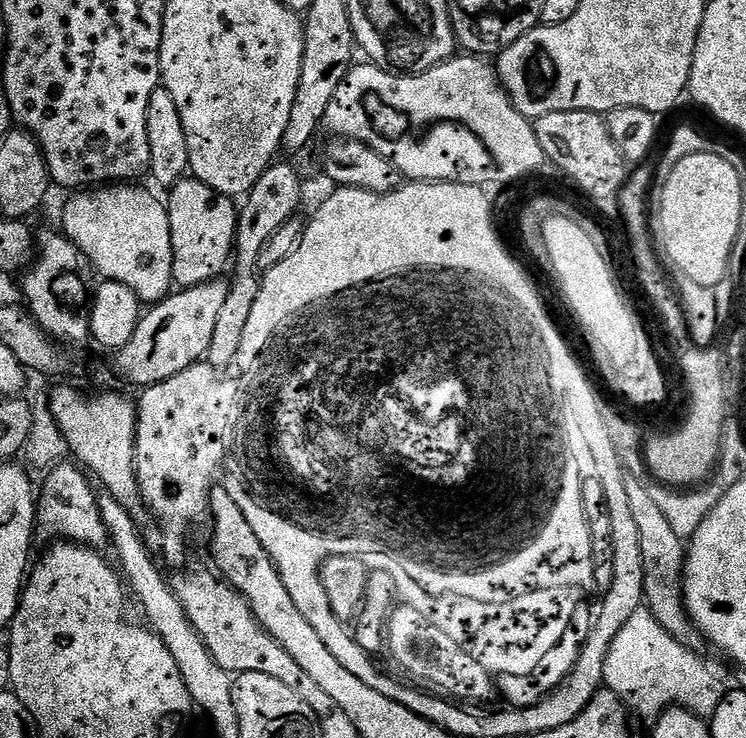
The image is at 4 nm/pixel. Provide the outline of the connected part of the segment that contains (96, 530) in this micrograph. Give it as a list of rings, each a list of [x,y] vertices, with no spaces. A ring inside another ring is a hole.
[[[61,462],[47,469],[48,477],[44,480],[44,485],[39,485],[38,495],[36,496],[36,527],[35,535],[40,536],[47,542],[71,542],[73,544],[82,544],[85,548],[100,550],[109,543],[108,531],[106,524],[102,522],[102,514],[100,513],[100,504],[97,493],[92,493],[93,485],[81,471],[70,462]]]

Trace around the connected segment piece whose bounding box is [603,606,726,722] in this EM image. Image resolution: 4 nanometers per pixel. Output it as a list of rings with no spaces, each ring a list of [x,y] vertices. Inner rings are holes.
[[[642,606],[630,614],[626,626],[618,630],[618,638],[610,642],[610,650],[606,654],[606,666],[604,667],[603,687],[608,688],[628,709],[629,713],[641,716],[647,722],[655,722],[667,708],[685,708],[687,712],[701,718],[710,718],[718,710],[726,693],[725,686],[720,685],[718,677],[712,673],[712,668],[700,656],[692,653],[693,649],[686,644],[680,644],[654,618],[647,606]]]

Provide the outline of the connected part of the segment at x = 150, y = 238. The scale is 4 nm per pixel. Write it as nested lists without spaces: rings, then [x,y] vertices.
[[[112,184],[90,188],[72,197],[62,210],[61,231],[71,241],[85,261],[102,274],[104,280],[112,280],[131,290],[144,304],[159,303],[171,293],[173,244],[170,242],[167,205],[136,184]]]

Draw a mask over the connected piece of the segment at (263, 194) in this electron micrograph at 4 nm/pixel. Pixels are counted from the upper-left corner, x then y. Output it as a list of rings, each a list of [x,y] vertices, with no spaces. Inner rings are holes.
[[[273,163],[264,172],[262,178],[248,193],[244,206],[241,205],[237,215],[236,243],[234,245],[234,270],[229,279],[226,301],[218,313],[217,325],[208,347],[207,363],[217,370],[228,367],[236,359],[238,346],[241,345],[242,333],[247,319],[254,306],[254,299],[260,289],[258,277],[259,262],[262,250],[282,225],[289,223],[302,198],[302,184],[297,172],[288,164]],[[257,272],[257,276],[256,276]]]

